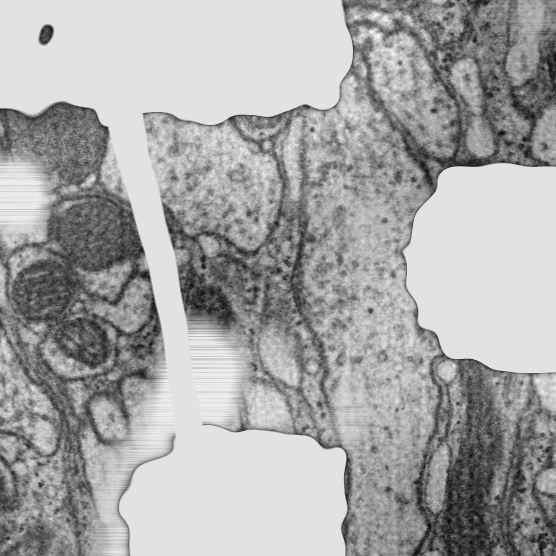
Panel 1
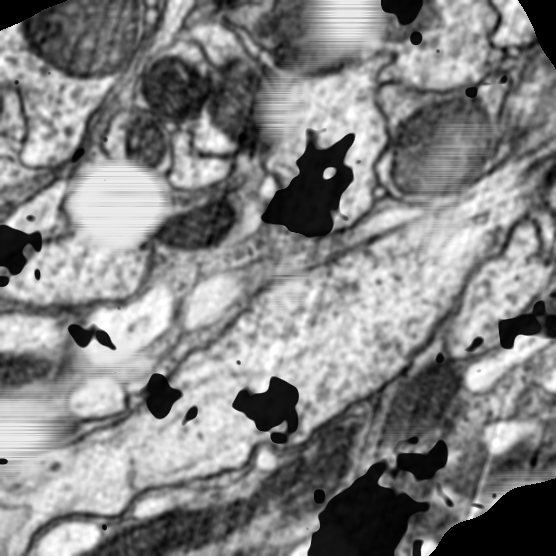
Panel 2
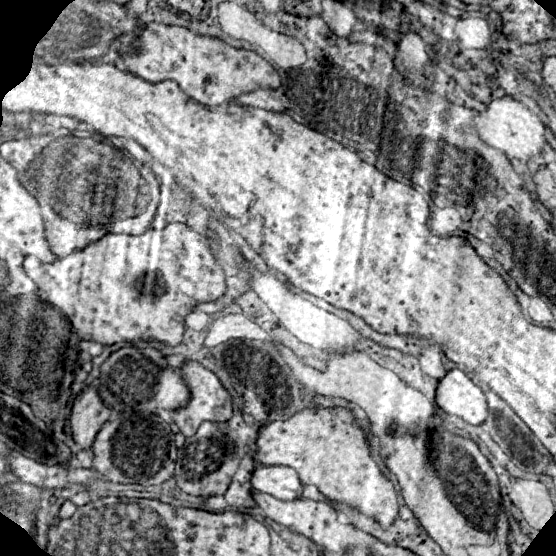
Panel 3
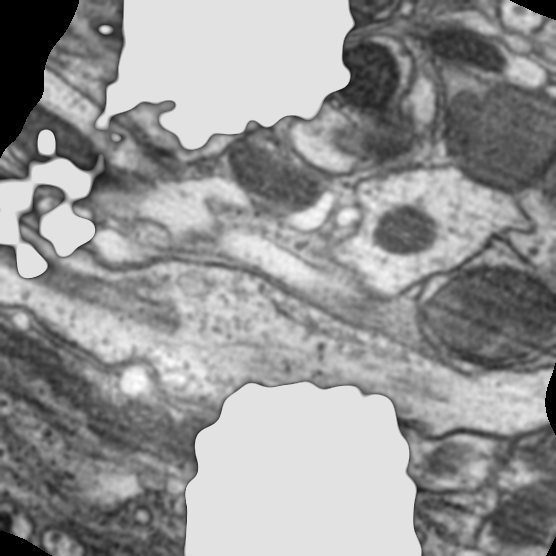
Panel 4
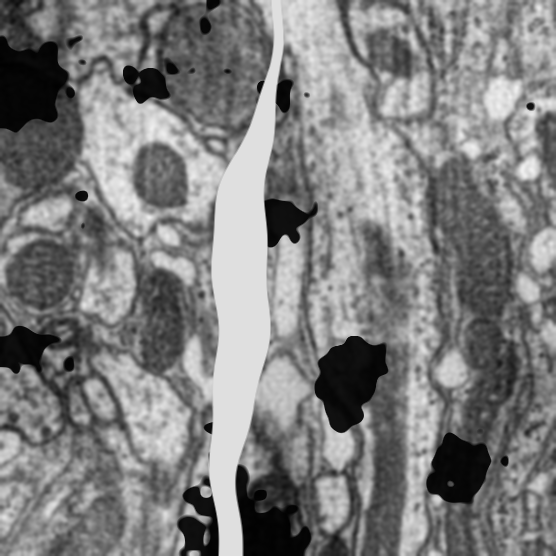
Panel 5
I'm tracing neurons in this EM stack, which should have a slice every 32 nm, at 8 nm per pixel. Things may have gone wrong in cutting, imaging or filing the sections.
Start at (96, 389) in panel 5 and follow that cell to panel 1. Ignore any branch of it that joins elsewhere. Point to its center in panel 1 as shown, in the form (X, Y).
(109, 420)

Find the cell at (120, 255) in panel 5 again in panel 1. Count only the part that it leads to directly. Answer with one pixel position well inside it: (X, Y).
(134, 308)

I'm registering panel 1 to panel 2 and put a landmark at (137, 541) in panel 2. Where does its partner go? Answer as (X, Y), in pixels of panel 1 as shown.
(458, 521)

